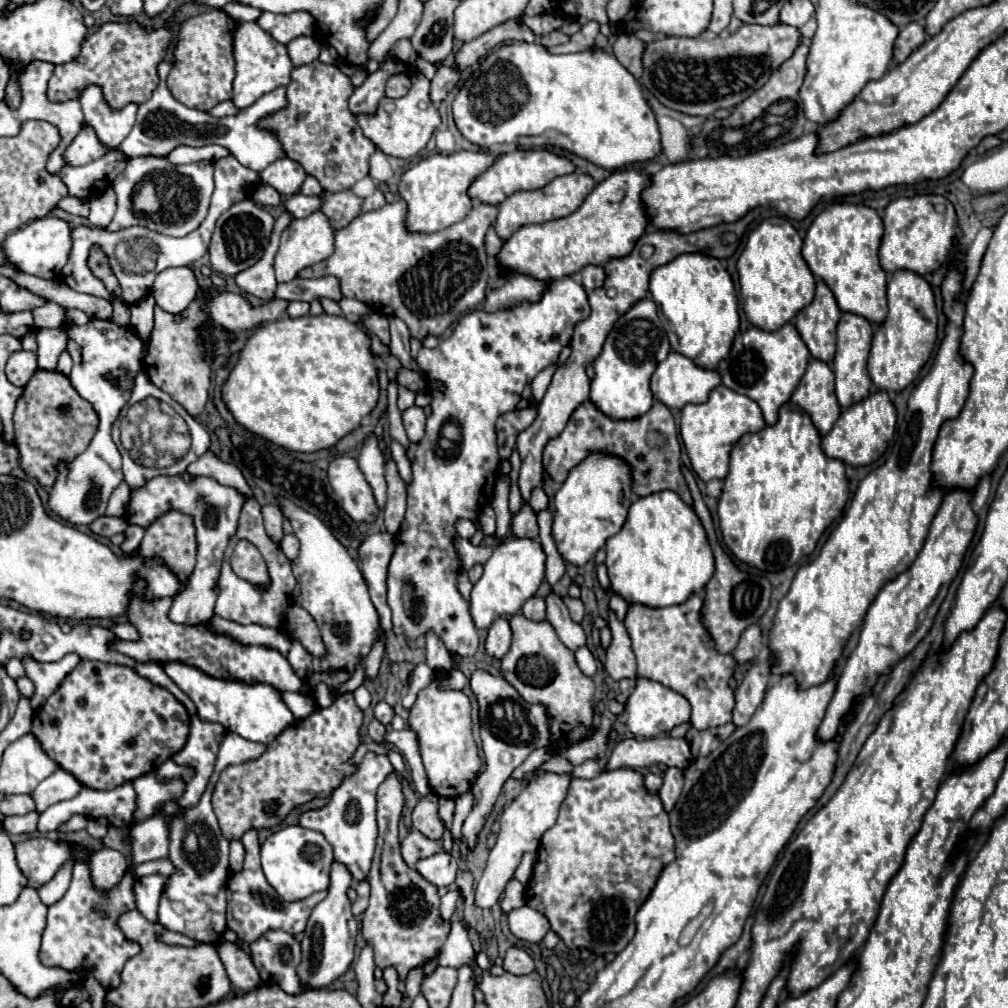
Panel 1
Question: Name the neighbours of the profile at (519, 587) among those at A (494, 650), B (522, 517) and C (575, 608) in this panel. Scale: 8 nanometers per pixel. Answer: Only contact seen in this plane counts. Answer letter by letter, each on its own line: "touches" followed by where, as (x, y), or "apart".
A: touches (496, 619)
B: touches (527, 537)
C: apart

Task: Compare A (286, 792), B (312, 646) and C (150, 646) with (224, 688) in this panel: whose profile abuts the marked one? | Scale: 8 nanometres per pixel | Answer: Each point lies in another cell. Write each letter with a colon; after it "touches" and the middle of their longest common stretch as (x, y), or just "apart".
A: touches (281, 732)
B: apart
C: touches (223, 677)

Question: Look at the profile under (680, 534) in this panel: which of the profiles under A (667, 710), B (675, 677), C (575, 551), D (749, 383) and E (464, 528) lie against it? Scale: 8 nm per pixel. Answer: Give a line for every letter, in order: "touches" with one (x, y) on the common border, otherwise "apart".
A: apart
B: touches (665, 606)
C: touches (623, 523)
D: apart
E: apart

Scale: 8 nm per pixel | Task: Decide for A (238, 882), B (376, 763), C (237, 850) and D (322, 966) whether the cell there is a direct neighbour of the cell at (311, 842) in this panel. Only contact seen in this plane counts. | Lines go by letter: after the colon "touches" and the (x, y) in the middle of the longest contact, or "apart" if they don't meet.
A: touches (275, 889)
B: touches (323, 835)
C: apart
D: touches (329, 875)

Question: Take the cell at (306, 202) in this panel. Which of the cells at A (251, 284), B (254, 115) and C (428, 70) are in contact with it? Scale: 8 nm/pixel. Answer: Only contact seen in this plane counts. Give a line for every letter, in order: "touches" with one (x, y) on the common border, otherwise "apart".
A: touches (289, 213)
B: apart
C: apart

